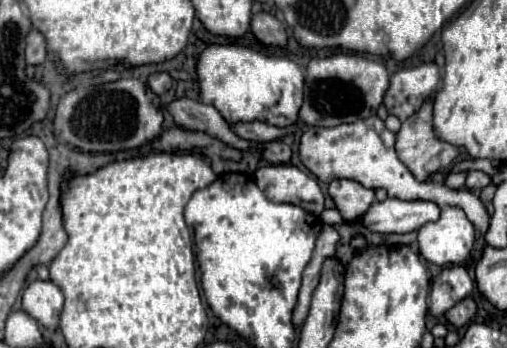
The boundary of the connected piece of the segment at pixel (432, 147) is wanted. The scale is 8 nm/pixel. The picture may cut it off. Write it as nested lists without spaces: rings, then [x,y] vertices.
[[[425,100],[423,108],[419,108],[419,112],[415,112],[415,116],[411,116],[403,122],[401,130],[397,132],[395,148],[397,148],[401,162],[413,172],[413,176],[417,180],[427,180],[429,174],[433,174],[441,168],[447,168],[457,156],[461,156],[465,152],[465,148],[453,146],[437,136],[437,132],[433,128],[433,100]]]

